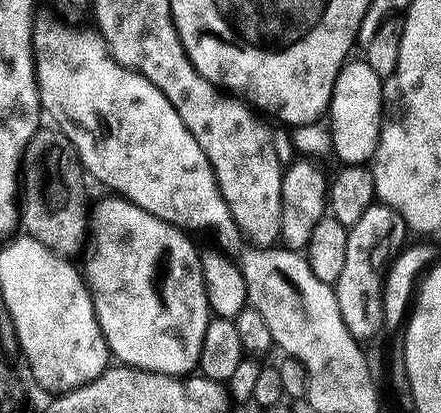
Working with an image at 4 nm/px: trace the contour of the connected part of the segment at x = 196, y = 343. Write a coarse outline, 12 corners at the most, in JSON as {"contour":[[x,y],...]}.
{"contour":[[95,205],[82,268],[108,351],[177,378],[210,319],[187,231]]}

